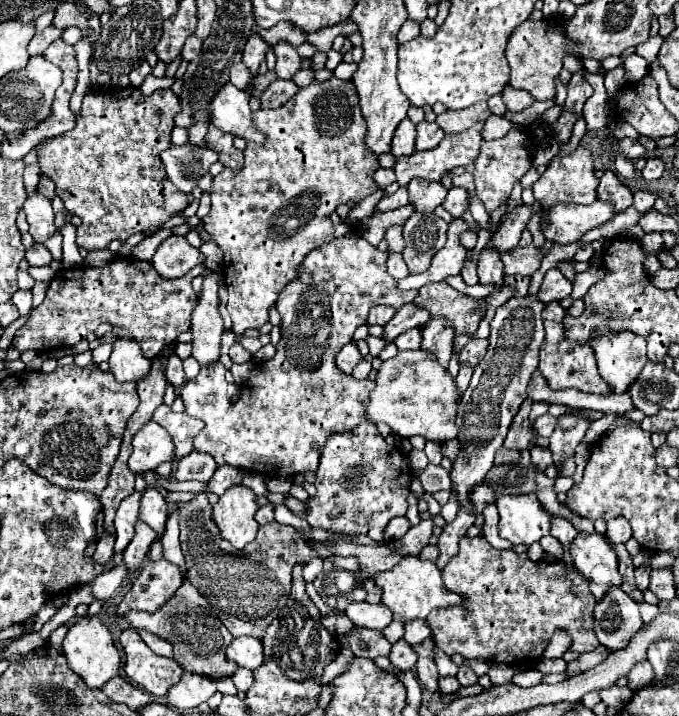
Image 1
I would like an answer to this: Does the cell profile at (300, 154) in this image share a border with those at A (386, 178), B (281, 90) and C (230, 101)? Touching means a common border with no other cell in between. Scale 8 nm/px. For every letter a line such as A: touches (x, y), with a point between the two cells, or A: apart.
A: touches (373, 177)
B: touches (283, 104)
C: touches (257, 130)

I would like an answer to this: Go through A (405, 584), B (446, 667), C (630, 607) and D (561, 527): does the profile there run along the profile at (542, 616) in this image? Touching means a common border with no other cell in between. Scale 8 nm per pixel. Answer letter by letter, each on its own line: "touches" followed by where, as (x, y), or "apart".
A: touches (448, 590)
B: touches (443, 651)
C: touches (594, 625)
D: touches (565, 564)

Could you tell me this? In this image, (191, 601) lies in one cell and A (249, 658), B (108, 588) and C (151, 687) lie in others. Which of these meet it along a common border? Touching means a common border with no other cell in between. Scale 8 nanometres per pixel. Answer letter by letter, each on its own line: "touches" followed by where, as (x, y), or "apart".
A: touches (227, 657)
B: apart
C: touches (179, 664)

